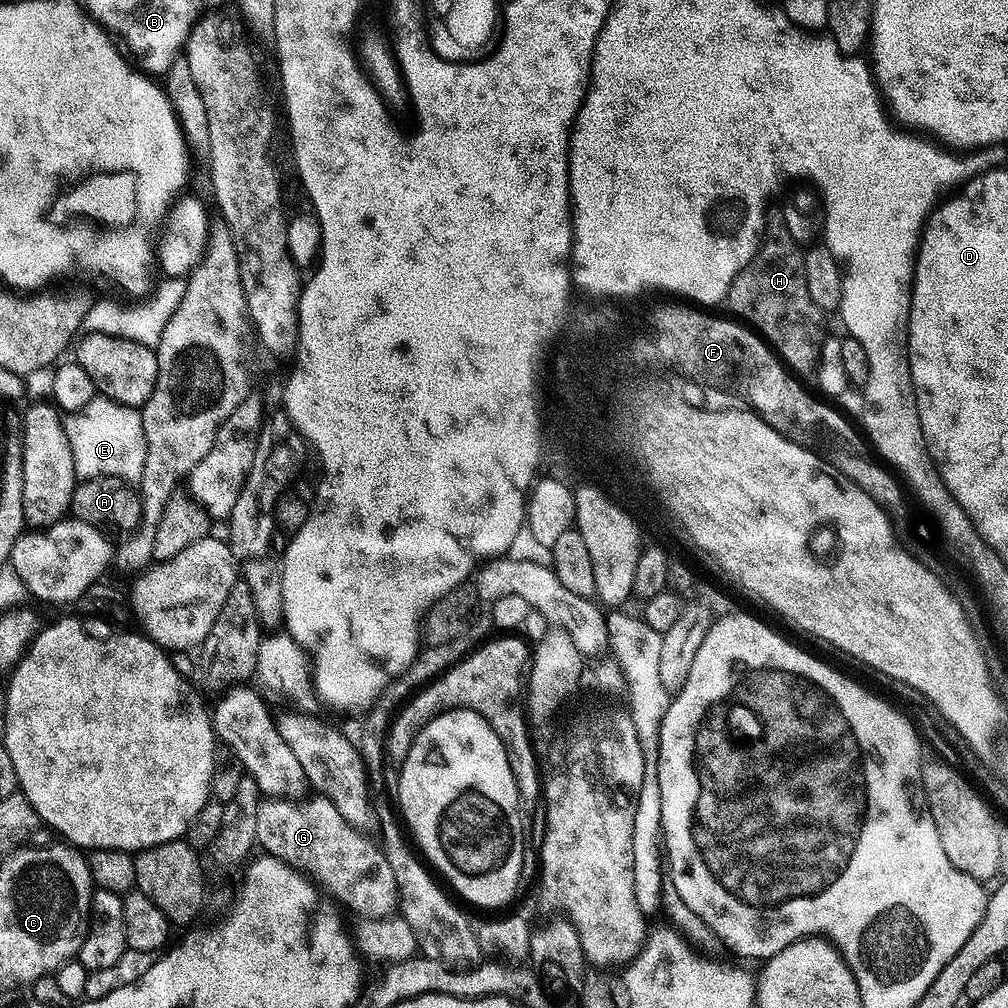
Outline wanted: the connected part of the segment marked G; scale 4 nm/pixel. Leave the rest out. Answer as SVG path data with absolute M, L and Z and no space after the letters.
M317 797L318 800L312 800L309 804L300 804L304 802L297 802L292 798L264 798L261 799L260 809L258 810L258 826L256 827L256 844L259 845L267 855L276 856L282 862L286 862L291 868L296 869L298 872L304 873L309 880L312 881L313 885L325 888L334 899L340 904L345 904L352 912L357 912L355 915L360 918L367 918L370 920L382 920L391 917L393 913L397 911L400 903L400 888L396 885L396 879L394 878L394 870L390 870L390 862L388 861L387 855L383 851L380 852L367 840L365 833L361 829L356 828L346 818L342 818L342 814L332 805L331 801L324 797Z

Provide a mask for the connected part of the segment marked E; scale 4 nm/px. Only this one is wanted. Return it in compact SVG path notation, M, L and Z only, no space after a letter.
M97 394L81 409L69 411L63 421L66 438L70 438L70 454L74 454L74 470L80 480L89 480L95 476L117 476L119 480L139 483L142 466L146 466L146 438L142 430L142 418L137 409Z

